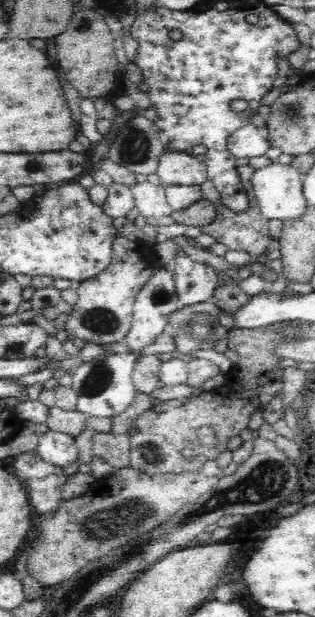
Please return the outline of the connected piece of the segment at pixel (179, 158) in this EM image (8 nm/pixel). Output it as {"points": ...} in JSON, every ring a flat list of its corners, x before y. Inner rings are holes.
{"points":[[165,151,155,172,159,182,168,185,198,185,208,180,206,165,196,156,186,152]]}

